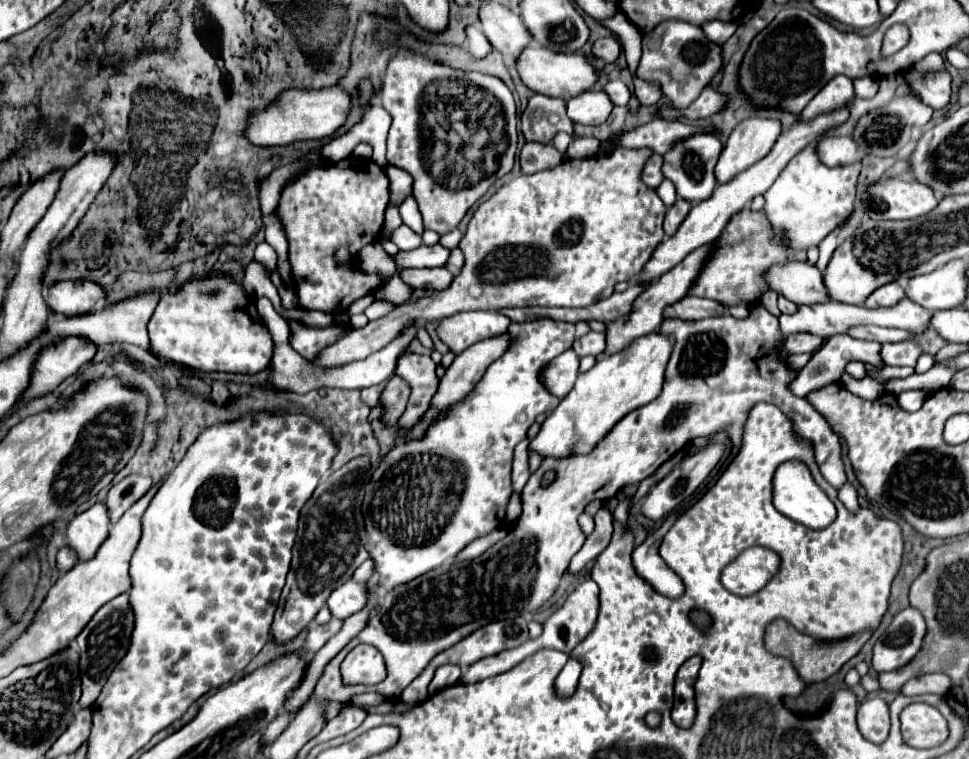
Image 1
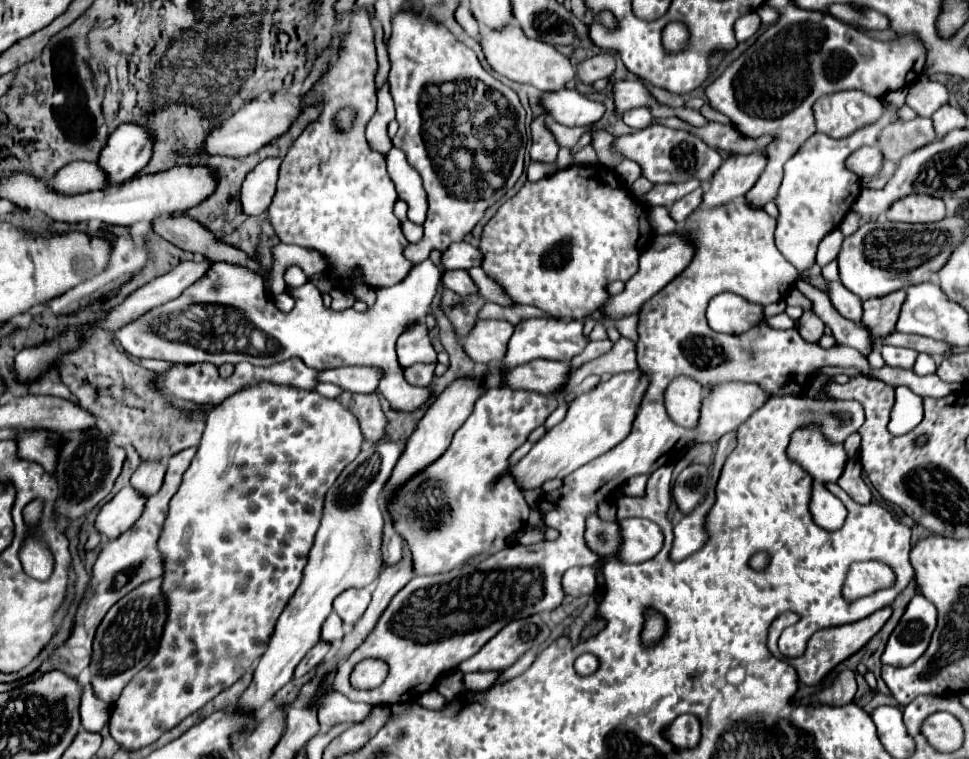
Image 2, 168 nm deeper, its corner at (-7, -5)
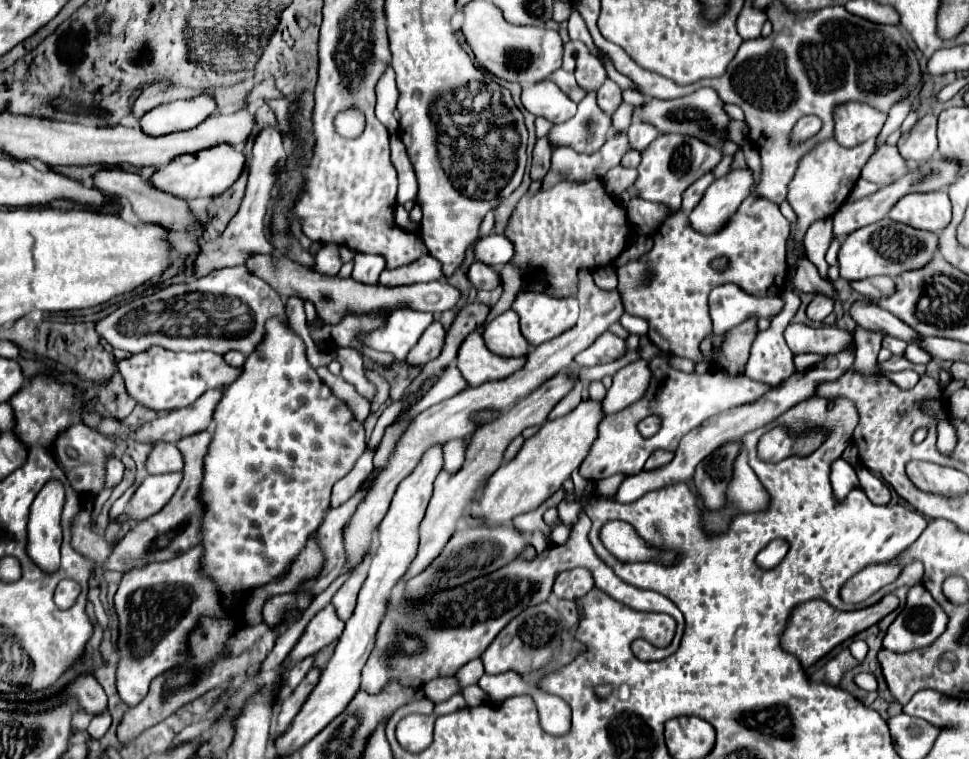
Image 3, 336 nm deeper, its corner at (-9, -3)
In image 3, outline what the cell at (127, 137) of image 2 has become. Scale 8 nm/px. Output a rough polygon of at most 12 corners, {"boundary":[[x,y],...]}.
{"boundary":[[215,96],[175,100],[147,112],[139,124],[163,136],[191,130],[217,114]]}

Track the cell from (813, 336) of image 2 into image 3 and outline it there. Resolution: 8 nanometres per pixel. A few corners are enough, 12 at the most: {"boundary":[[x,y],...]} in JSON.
{"boundary":[[815,294],[807,316],[821,322],[833,312],[835,298]]}

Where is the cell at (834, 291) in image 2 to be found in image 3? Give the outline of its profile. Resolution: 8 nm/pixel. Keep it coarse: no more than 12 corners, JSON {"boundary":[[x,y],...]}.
{"boundary":[[865,300],[851,306],[865,330],[919,344],[919,334]]}

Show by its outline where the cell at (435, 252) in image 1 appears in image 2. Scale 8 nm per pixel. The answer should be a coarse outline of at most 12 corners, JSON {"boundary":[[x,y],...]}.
{"boundary":[[467,242],[441,252],[443,270],[481,264],[481,252]]}

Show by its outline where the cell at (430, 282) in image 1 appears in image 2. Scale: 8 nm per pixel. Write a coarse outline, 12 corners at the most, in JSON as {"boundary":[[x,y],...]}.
{"boundary":[[465,270],[443,272],[441,284],[459,296],[477,292]]}

